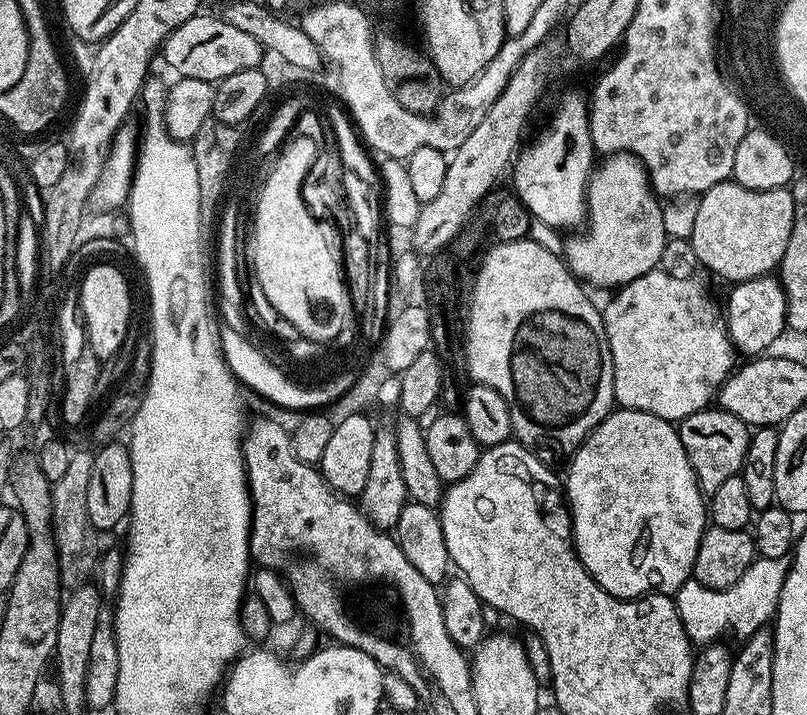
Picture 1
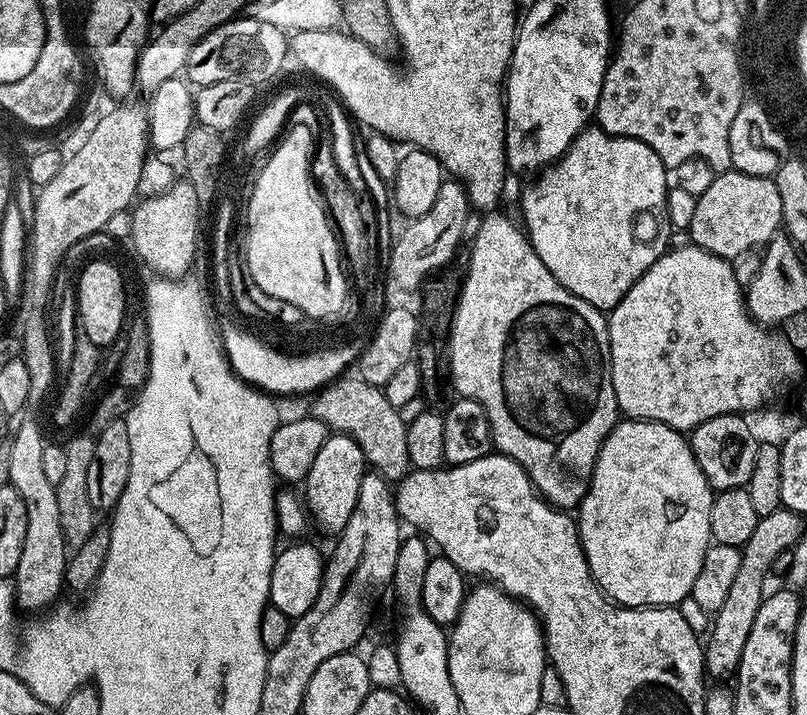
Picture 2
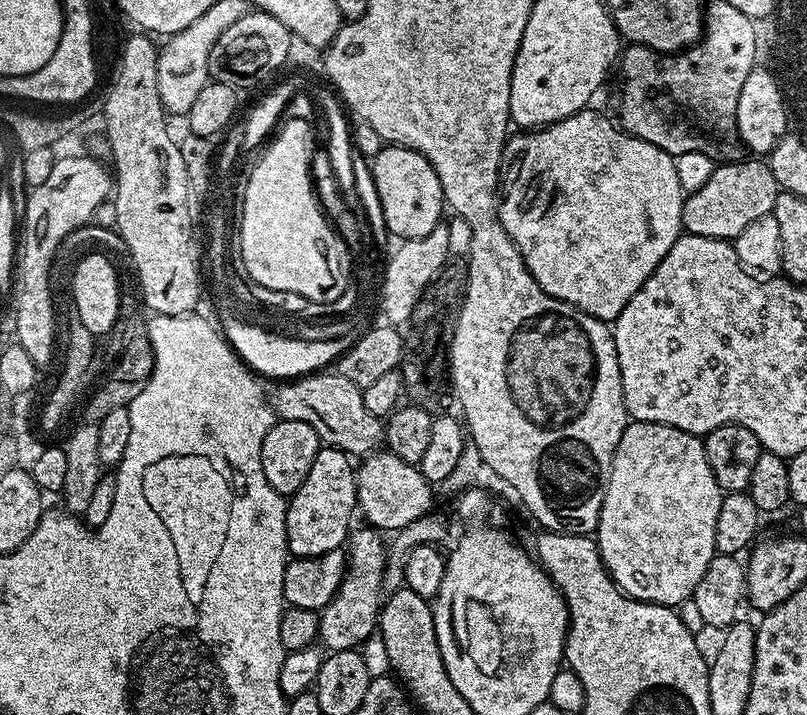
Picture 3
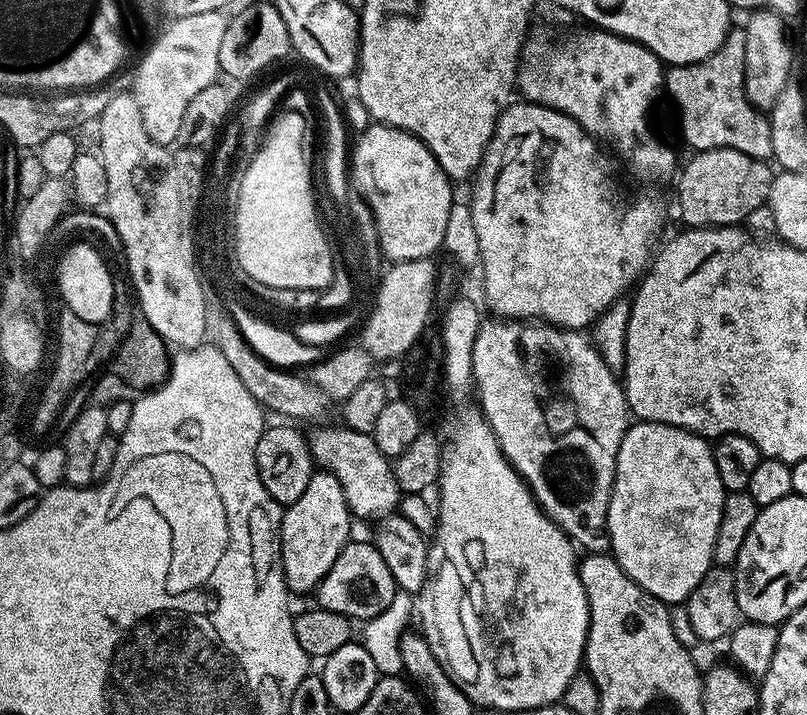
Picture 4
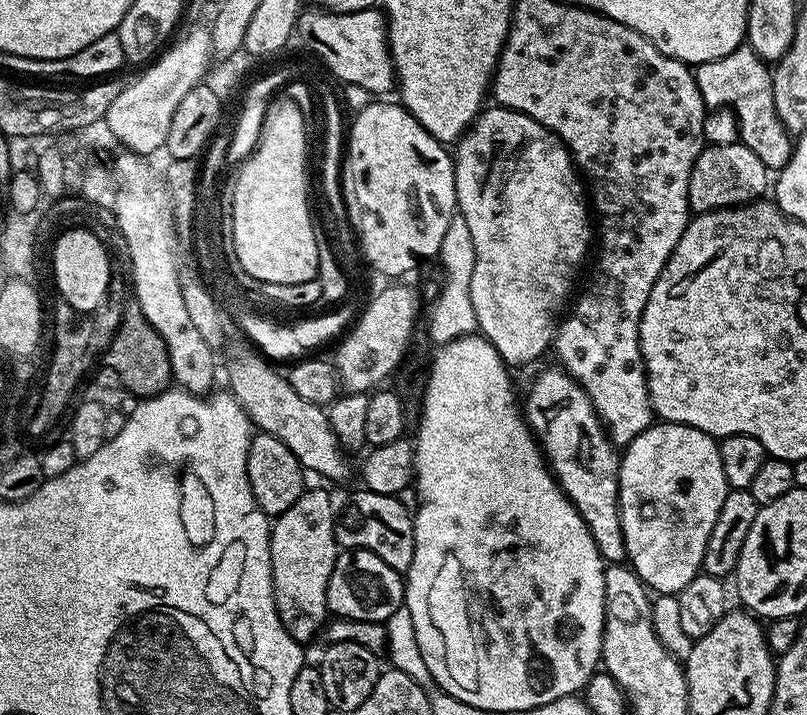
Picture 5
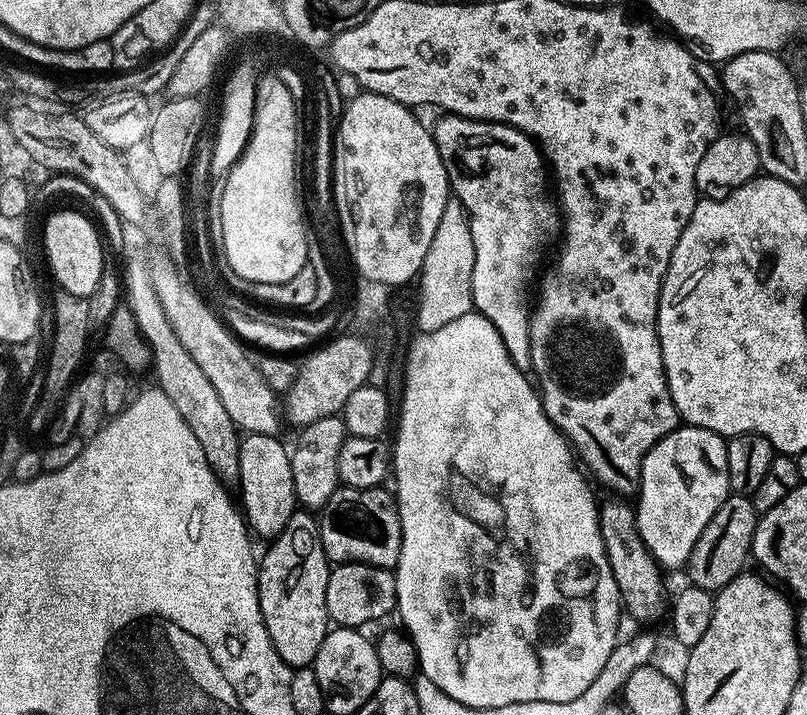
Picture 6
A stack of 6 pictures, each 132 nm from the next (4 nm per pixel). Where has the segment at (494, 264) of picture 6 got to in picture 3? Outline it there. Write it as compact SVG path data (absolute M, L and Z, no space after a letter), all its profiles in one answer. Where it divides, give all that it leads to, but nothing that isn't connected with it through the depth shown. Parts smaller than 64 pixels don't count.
M589 106L580 112L570 114L570 118L562 118L553 124L547 124L544 128L535 130L520 130L509 135L508 143L504 145L504 162L500 165L500 221L510 234L514 246L522 254L534 282L546 290L554 298L590 314L594 318L605 322L614 322L622 314L626 302L634 298L636 291L654 274L658 262L670 254L670 246L682 235L684 223L682 222L682 210L686 187L680 181L680 172L676 169L677 161L666 150L646 142L642 138L632 136L629 132L621 130L608 116L595 112L595 107Z

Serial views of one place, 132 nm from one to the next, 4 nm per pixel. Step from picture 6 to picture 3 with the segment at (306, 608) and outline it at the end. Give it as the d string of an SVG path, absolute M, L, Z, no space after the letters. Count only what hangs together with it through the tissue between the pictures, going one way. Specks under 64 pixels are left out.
M321 447L314 466L310 466L310 474L306 474L306 482L298 486L286 507L286 538L293 557L321 556L341 547L353 527L352 512L354 516L357 511L356 468L348 453L340 448Z

